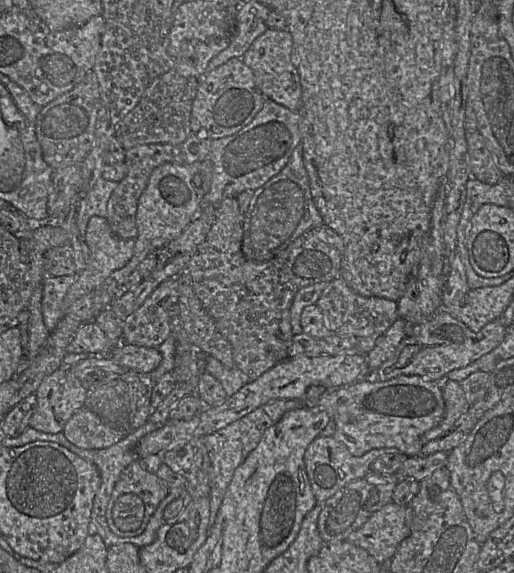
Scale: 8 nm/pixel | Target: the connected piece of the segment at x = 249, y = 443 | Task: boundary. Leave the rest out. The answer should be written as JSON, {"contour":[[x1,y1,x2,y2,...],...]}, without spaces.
{"contour":[[259,407,237,421,226,427,202,437,202,442,208,454,210,461,210,518,209,529,214,525,218,511,222,505,226,490,233,478,236,468,242,464,246,457,258,445,262,432,258,428,257,421,265,412]]}

